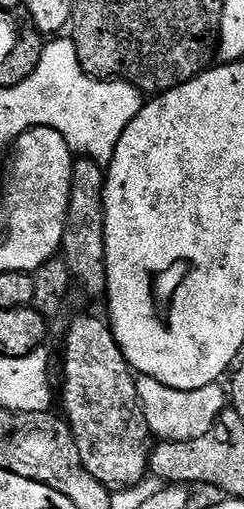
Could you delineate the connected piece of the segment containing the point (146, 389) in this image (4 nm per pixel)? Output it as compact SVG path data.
M138 375L137 394L147 426L161 442L187 442L191 438L199 438L199 434L207 434L219 414L227 408L227 392L220 383L199 386L199 390L175 390L171 386L163 386L163 382L155 382L155 378Z

